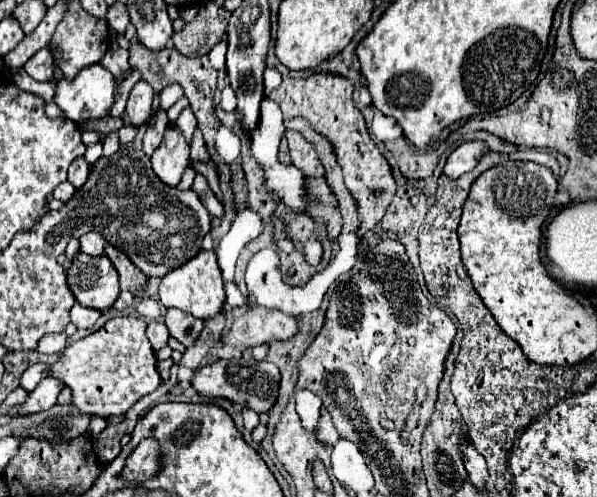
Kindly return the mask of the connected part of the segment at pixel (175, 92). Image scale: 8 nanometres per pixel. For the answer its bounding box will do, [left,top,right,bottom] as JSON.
[159,84,183,110]

